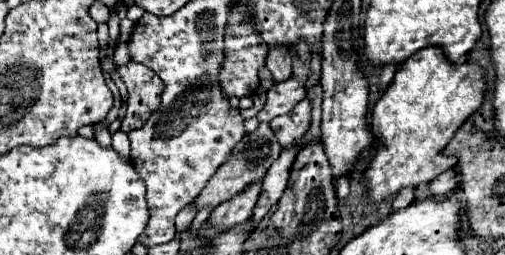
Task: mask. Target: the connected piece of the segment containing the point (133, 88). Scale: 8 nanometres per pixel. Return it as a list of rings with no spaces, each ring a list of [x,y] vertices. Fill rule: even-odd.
[[[136,61],[118,65],[116,71],[128,89],[128,103],[126,103],[128,111],[126,117],[122,119],[120,131],[130,133],[134,129],[140,129],[148,121],[148,117],[158,109],[164,85],[160,77],[152,73],[152,69]]]

